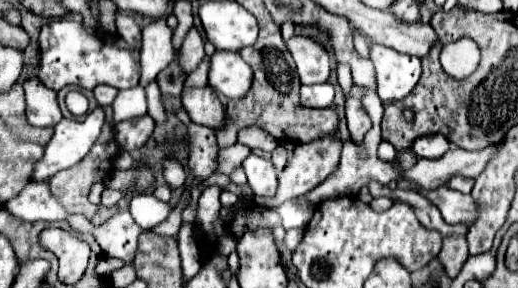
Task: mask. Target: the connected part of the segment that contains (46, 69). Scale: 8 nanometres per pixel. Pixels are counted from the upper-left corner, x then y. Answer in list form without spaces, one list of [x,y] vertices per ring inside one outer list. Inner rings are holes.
[[[53,19],[43,25],[39,35],[41,45],[41,65],[39,65],[39,81],[59,91],[67,85],[95,89],[97,85],[111,85],[115,89],[129,89],[139,85],[141,65],[135,59],[131,49],[119,49],[117,37],[109,33],[91,33],[83,21],[77,19]]]

